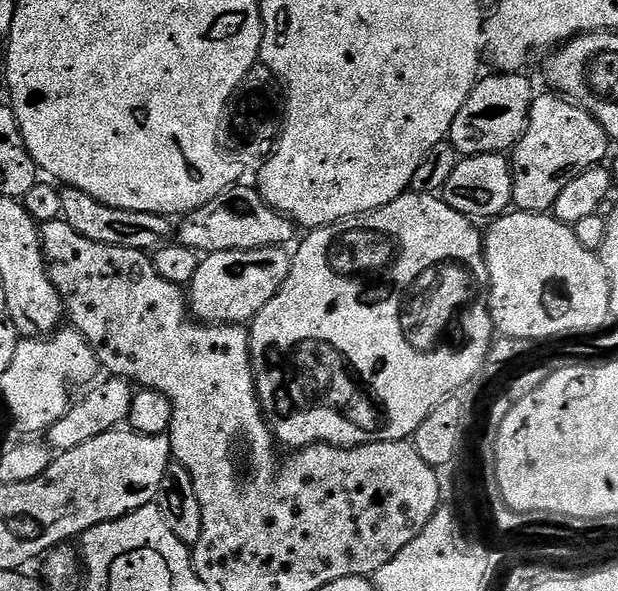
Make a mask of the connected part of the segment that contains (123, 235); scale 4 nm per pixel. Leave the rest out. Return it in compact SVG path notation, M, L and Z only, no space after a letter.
M71 187L61 188L60 195L62 220L70 223L76 231L88 239L94 239L100 243L110 243L114 247L130 247L131 249L152 251L165 244L173 236L173 222L157 213L110 207L106 203L86 195L86 191Z

